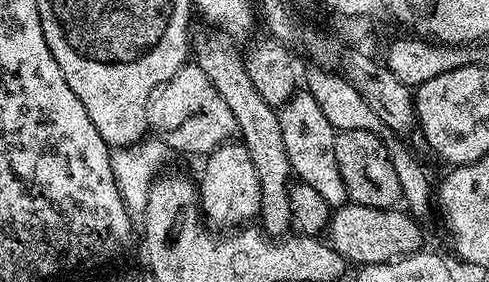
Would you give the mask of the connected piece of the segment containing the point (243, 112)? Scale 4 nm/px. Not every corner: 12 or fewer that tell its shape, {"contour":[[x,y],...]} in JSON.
{"contour":[[215,28],[190,50],[254,160],[264,233],[292,226],[293,172],[277,107]]}

